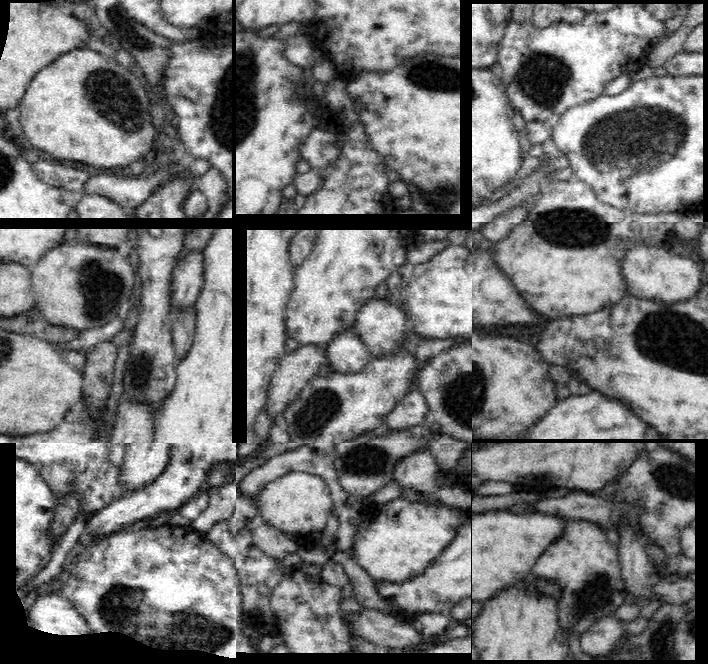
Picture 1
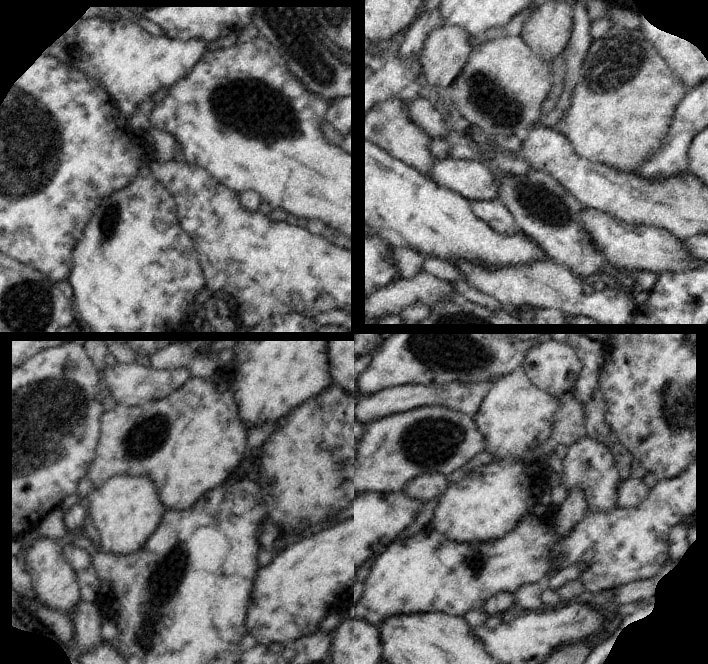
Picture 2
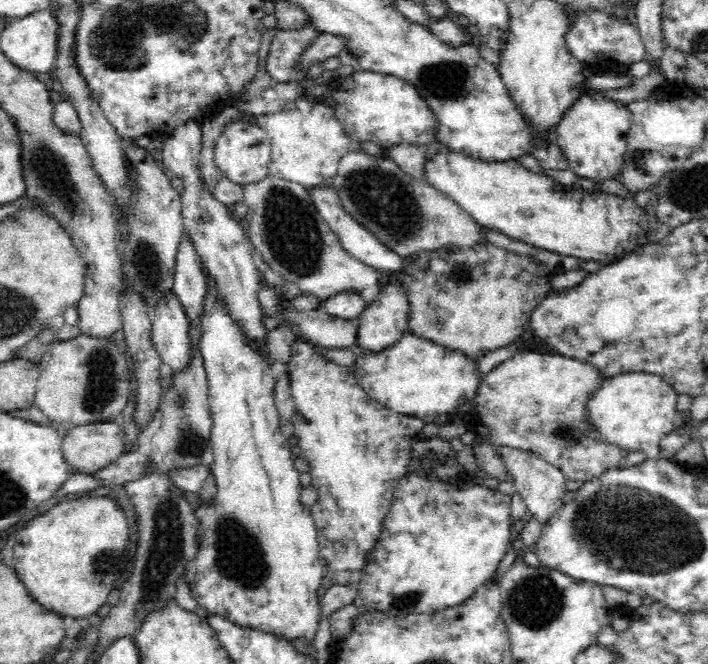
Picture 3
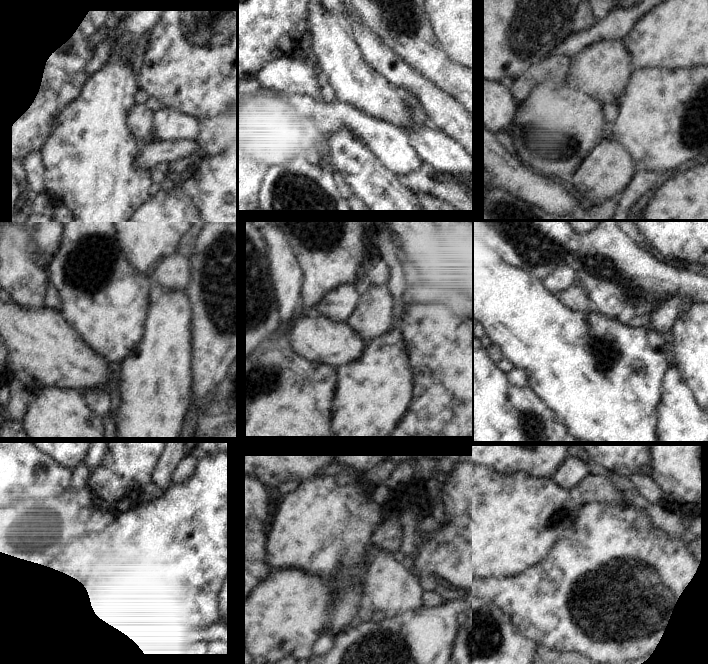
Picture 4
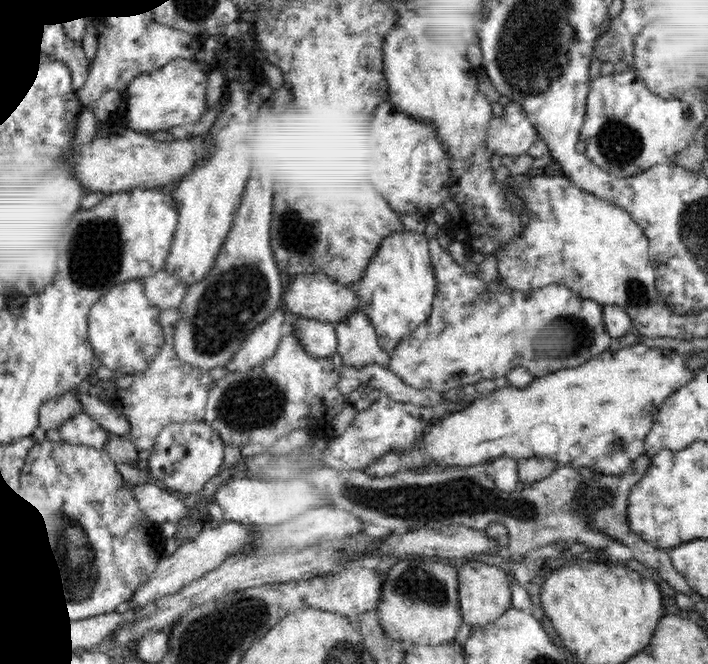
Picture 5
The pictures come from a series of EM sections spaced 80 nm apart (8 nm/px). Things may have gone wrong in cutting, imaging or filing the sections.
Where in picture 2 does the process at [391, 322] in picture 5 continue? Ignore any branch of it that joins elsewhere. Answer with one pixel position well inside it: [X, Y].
[280, 367]

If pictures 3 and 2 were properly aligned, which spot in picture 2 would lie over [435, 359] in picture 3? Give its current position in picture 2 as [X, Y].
[293, 385]

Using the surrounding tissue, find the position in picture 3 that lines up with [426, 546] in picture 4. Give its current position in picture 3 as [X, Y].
[488, 495]

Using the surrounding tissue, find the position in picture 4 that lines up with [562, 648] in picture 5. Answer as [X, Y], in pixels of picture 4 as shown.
[704, 161]

